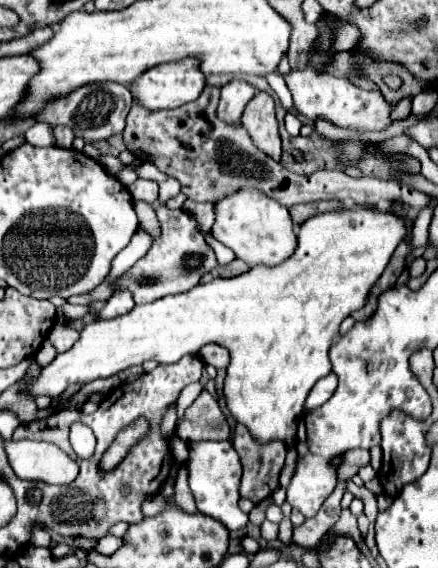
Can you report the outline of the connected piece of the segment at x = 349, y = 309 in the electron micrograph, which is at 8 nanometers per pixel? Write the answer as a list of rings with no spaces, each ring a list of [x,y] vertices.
[[[359,208],[359,210],[337,210],[337,212],[325,212],[325,214],[317,214],[313,218],[309,218],[307,222],[303,222],[297,230],[297,248],[293,252],[291,258],[287,258],[285,262],[281,262],[279,266],[263,266],[263,264],[257,264],[257,266],[251,266],[249,272],[243,272],[243,276],[235,276],[231,280],[227,278],[215,278],[207,284],[197,284],[195,288],[191,288],[189,292],[183,292],[183,294],[175,294],[175,296],[163,296],[151,304],[139,304],[135,306],[129,314],[123,314],[123,316],[117,316],[117,318],[111,318],[111,320],[97,320],[93,324],[87,324],[83,330],[81,330],[81,338],[73,344],[71,350],[63,352],[63,354],[57,354],[57,358],[45,366],[41,370],[41,376],[37,378],[37,382],[29,388],[29,392],[33,396],[49,396],[49,398],[55,398],[59,396],[69,384],[77,384],[77,382],[91,382],[95,378],[109,378],[129,366],[135,366],[135,364],[143,364],[145,360],[155,360],[159,364],[173,364],[173,362],[179,362],[186,354],[195,355],[199,352],[200,348],[208,343],[219,344],[223,348],[229,350],[231,354],[231,364],[227,368],[227,378],[225,378],[225,396],[227,396],[227,404],[229,404],[229,412],[235,416],[237,422],[245,424],[251,434],[259,440],[259,442],[271,442],[271,440],[283,440],[287,444],[293,442],[295,438],[295,430],[297,430],[297,422],[301,418],[301,412],[303,412],[303,402],[309,394],[309,390],[315,386],[315,382],[319,378],[325,378],[329,372],[331,372],[331,362],[329,362],[329,348],[331,344],[337,340],[339,336],[339,324],[349,316],[353,314],[355,310],[363,308],[363,304],[367,302],[367,296],[371,294],[371,288],[373,284],[379,280],[381,272],[385,270],[391,254],[395,252],[395,248],[409,236],[409,224],[405,218],[393,214],[393,212],[381,212],[381,210],[371,210],[371,208]]]

